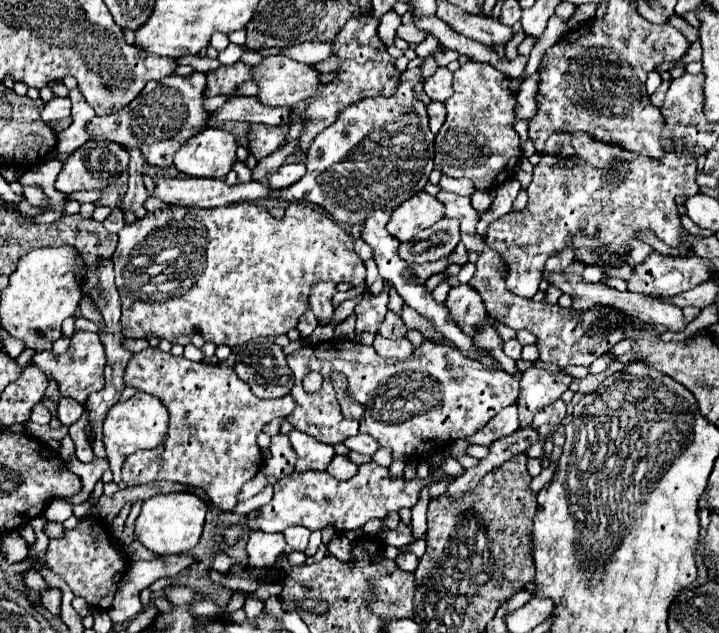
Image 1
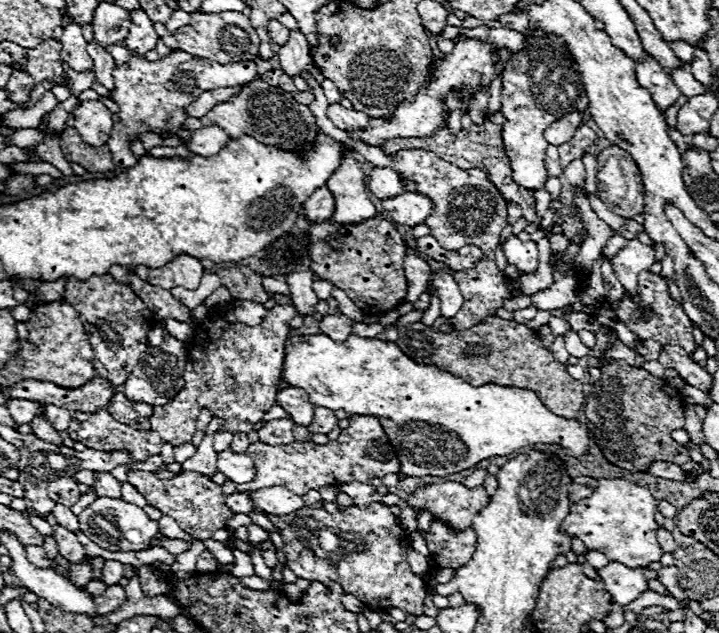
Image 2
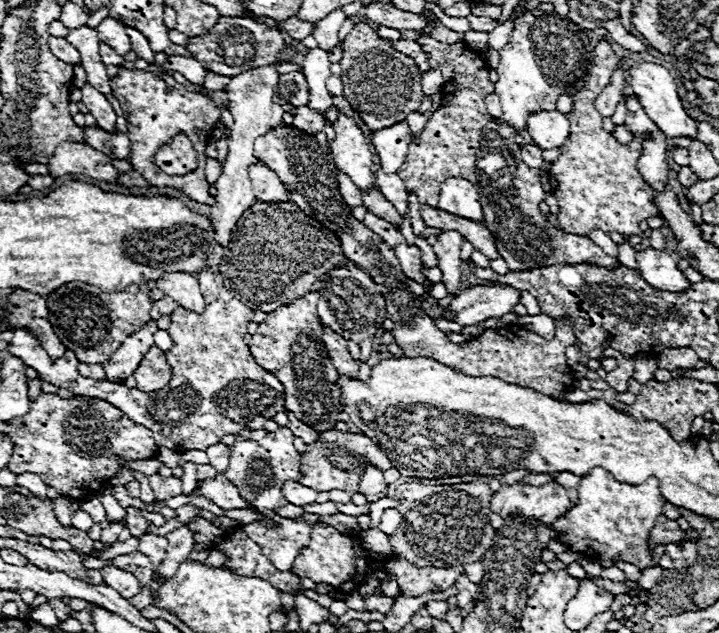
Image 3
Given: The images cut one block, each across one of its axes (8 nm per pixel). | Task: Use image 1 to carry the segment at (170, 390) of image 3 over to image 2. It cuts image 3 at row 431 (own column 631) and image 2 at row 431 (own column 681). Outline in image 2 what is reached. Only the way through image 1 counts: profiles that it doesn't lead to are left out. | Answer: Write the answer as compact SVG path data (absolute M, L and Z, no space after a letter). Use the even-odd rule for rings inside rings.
M290 304L266 310L266 316L258 326L234 324L216 314L208 314L208 318L198 322L196 334L188 344L184 392L180 392L172 404L164 404L164 408L152 408L152 430L172 446L192 442L196 416L202 408L208 408L210 416L224 420L220 428L222 432L250 432L252 426L262 420L264 412L276 404L276 384L282 374L284 344L290 332L288 324L294 316L298 316L298 312Z

